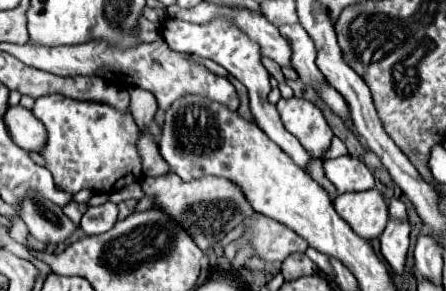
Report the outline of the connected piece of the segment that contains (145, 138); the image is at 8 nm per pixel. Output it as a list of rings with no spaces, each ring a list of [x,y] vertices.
[[[141,134],[139,152],[143,158],[143,174],[145,176],[163,176],[169,172],[167,162],[161,158],[157,144],[153,142],[153,138],[149,134]]]

